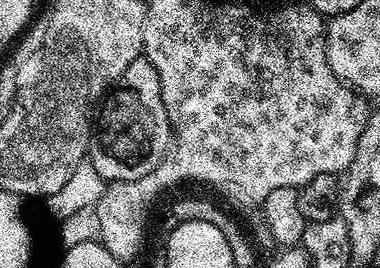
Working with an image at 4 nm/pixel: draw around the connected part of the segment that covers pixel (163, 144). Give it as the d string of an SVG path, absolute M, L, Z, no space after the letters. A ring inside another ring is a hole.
M140 57L124 69L113 87L102 96L90 128L88 161L103 181L127 183L148 177L172 146L170 111L164 105L156 65Z

